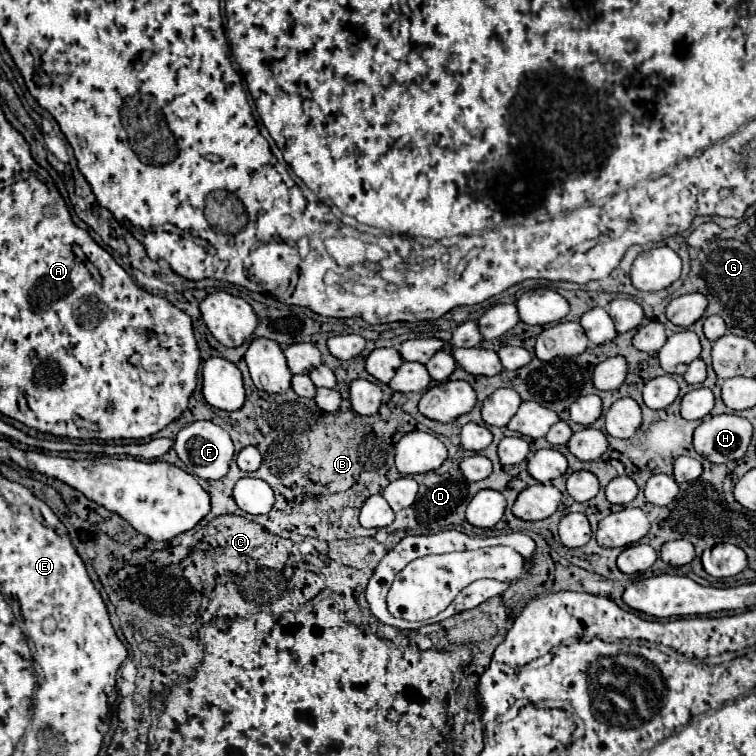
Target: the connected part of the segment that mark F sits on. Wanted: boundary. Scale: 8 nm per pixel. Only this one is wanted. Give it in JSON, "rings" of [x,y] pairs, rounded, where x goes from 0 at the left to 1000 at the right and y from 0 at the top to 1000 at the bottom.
{"rings":[[[262,556],[262,558],[243,563],[230,582],[230,595],[235,606],[246,614],[246,622],[270,635],[288,635],[299,630],[304,619],[304,608],[310,603],[310,590],[307,590],[302,571],[296,571],[291,563],[286,563],[278,556]]]}

